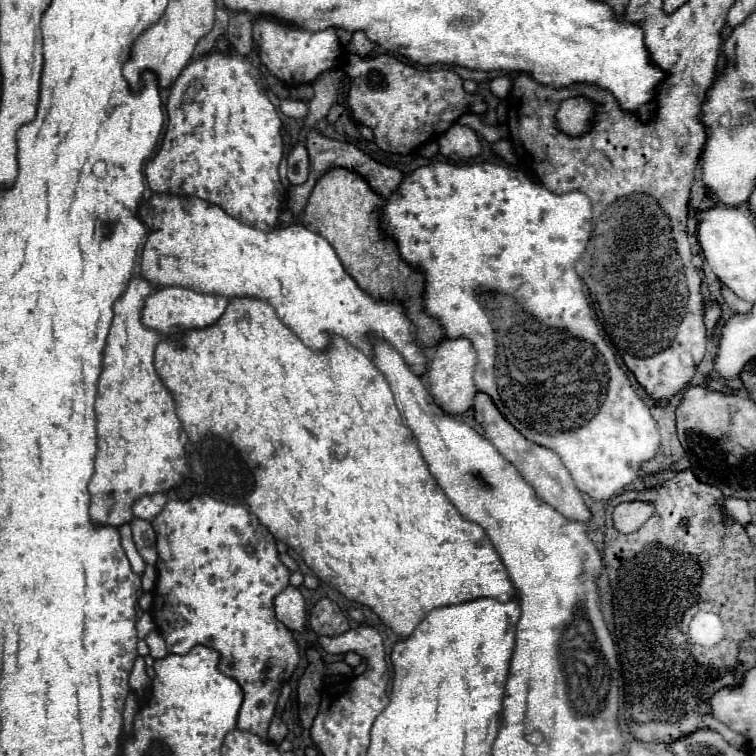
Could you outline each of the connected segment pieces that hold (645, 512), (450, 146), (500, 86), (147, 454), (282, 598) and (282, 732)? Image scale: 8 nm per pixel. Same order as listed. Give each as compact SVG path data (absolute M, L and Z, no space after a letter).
M634 500L634 502L618 504L614 510L614 528L622 534L636 532L652 516L652 512L654 512L652 502Z
M454 124L452 128L448 128L448 132L440 136L438 144L440 144L440 154L456 163L474 159L482 152L476 132L460 124Z
M498 76L492 80L492 94L498 98L506 98L512 88L512 80L508 76Z
M132 278L128 282L126 292L114 302L114 322L108 334L108 344L104 350L104 370L98 384L98 398L96 398L96 418L98 418L98 454L96 454L96 472L90 480L90 494L92 506L90 516L98 524L120 526L130 522L130 510L134 500L144 494L154 492L166 493L177 486L188 474L192 474L188 466L188 436L182 428L182 422L174 410L174 398L170 390L162 384L154 370L154 348L162 340L162 336L146 328L142 324L142 308L150 294L158 288L152 286L144 278Z
M288 586L286 590L282 590L274 598L274 612L276 612L276 618L290 630L298 630L298 632L304 630L306 610L304 610L304 598L298 588Z
M274 718L274 720L270 722L270 730L268 730L268 738L270 738L270 742L279 744L280 740L284 740L286 734L288 734L286 724L284 724L280 718Z

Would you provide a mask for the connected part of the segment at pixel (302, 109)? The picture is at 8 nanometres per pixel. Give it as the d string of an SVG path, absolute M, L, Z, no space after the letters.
M282 100L279 108L285 116L295 119L304 119L308 113L308 106L297 100Z

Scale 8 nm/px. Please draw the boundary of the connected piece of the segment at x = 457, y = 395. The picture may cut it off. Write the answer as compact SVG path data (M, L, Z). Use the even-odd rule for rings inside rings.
M446 338L436 346L436 354L428 366L428 386L436 404L444 412L464 414L472 406L472 400L476 396L476 386L474 386L476 364L478 364L476 350L468 338L456 338L456 340Z

